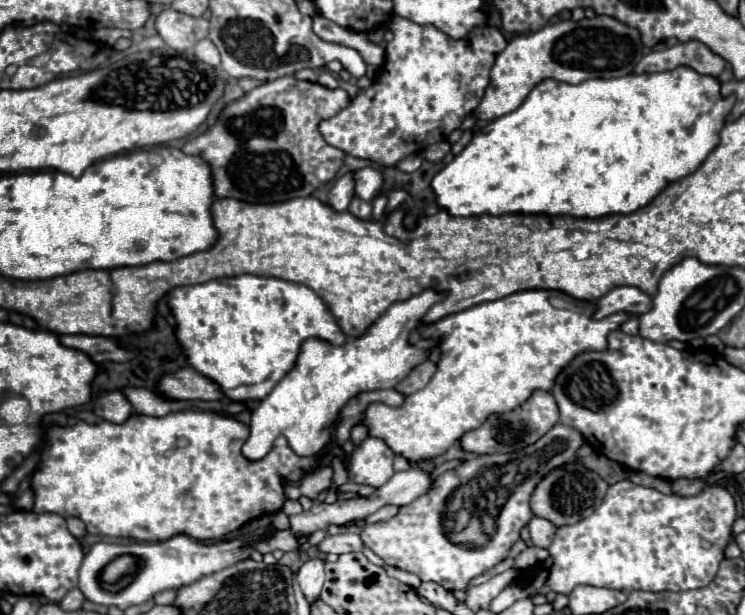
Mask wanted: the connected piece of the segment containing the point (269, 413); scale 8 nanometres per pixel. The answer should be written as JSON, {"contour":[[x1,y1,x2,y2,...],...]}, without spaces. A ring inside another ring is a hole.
{"contour":[[424,290,406,302,396,302,364,336,350,340,344,346,332,346,318,338,304,340,292,370,252,410,250,436,242,446,242,454,248,460,262,460,274,448,276,438,284,436,298,456,316,456,334,436,332,422,352,396,368,390,394,388,414,366,426,360,430,348,436,346,436,340,418,340,418,344,410,344,408,338,420,326,420,318,438,300,442,300,442,294]]}

